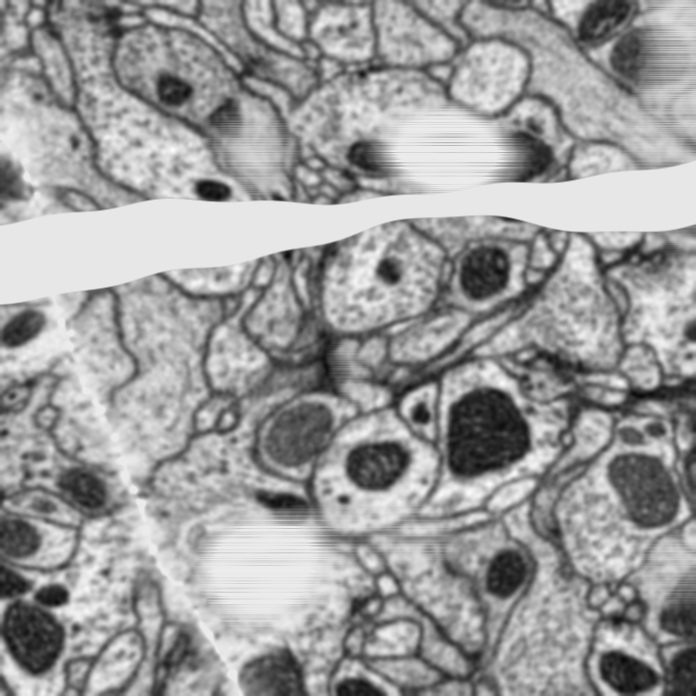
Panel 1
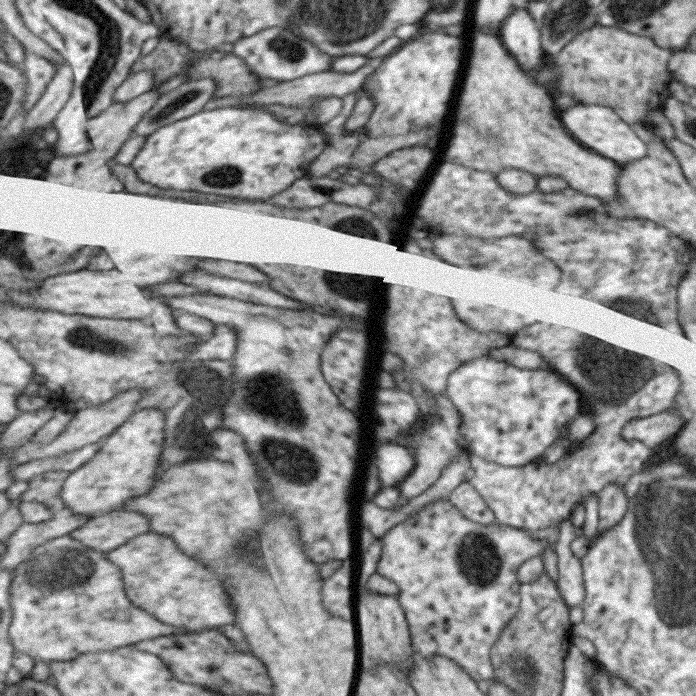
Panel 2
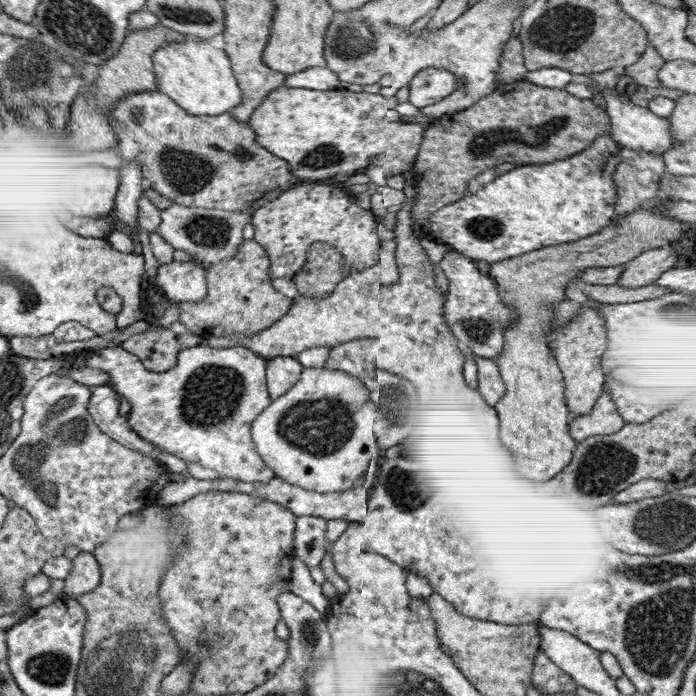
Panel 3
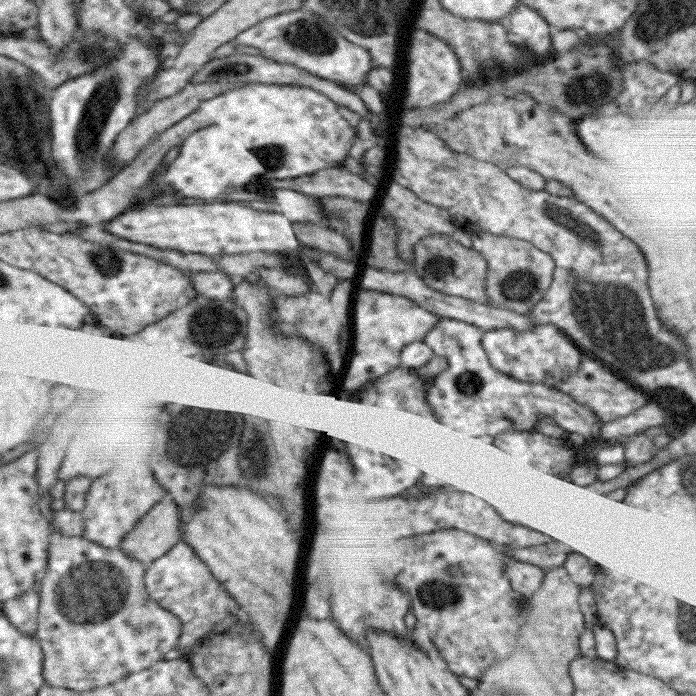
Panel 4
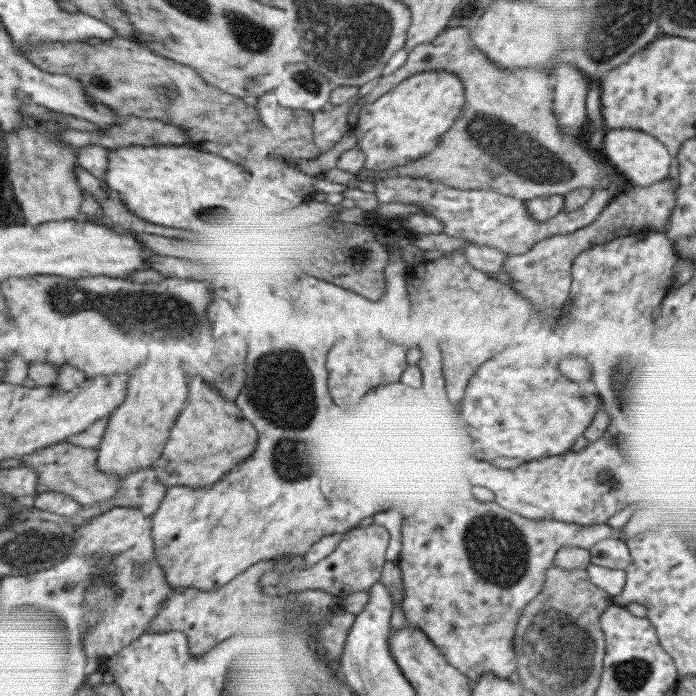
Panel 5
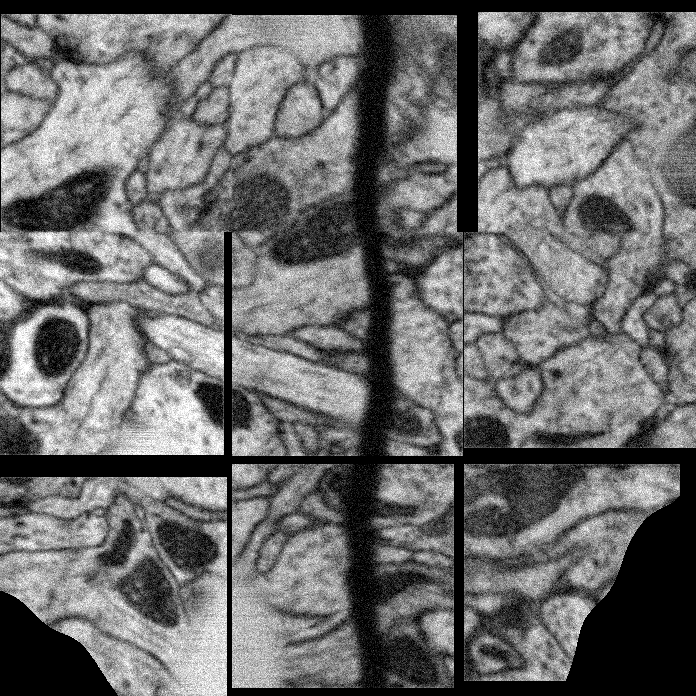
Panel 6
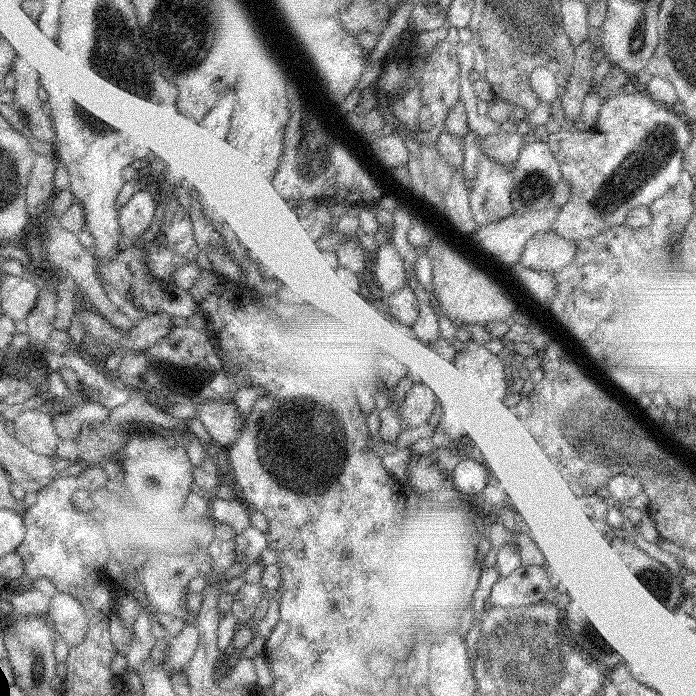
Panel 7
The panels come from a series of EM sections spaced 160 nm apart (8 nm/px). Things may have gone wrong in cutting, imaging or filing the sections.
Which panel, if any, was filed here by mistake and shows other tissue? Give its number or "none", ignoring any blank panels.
7

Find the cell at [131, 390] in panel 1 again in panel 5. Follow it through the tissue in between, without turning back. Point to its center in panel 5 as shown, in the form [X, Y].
[210, 440]

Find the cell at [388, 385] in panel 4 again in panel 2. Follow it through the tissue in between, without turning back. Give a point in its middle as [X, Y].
[392, 461]

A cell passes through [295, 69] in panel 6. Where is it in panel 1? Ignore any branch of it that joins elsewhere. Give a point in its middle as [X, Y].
[104, 365]

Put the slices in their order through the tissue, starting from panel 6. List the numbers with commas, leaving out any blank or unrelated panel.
6, 4, 2, 5, 3, 1

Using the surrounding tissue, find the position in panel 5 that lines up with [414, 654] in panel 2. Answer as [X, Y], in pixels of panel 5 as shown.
[438, 650]

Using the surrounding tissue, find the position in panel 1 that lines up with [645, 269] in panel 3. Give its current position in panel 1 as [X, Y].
[57, 193]

